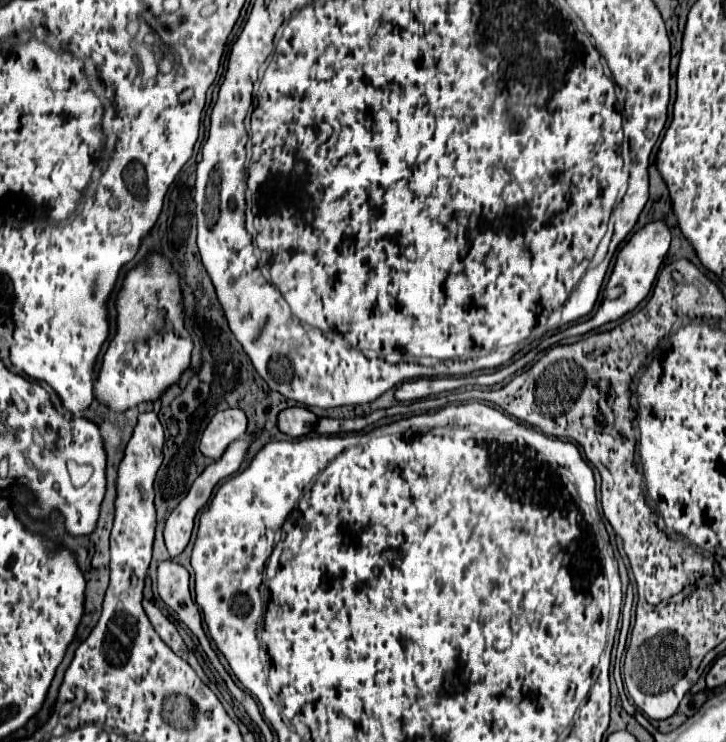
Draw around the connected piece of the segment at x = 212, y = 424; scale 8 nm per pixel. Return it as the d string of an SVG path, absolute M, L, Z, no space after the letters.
M225 409L213 415L201 437L201 453L209 459L219 459L229 443L247 433L247 417L241 409Z

